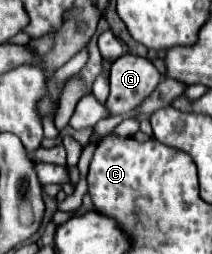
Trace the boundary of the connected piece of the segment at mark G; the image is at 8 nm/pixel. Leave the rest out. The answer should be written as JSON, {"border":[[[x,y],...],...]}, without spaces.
{"border":[[[138,54],[120,56],[110,68],[110,96],[106,100],[106,110],[110,116],[130,112],[150,96],[152,90],[162,80],[162,74],[154,64]]]}

